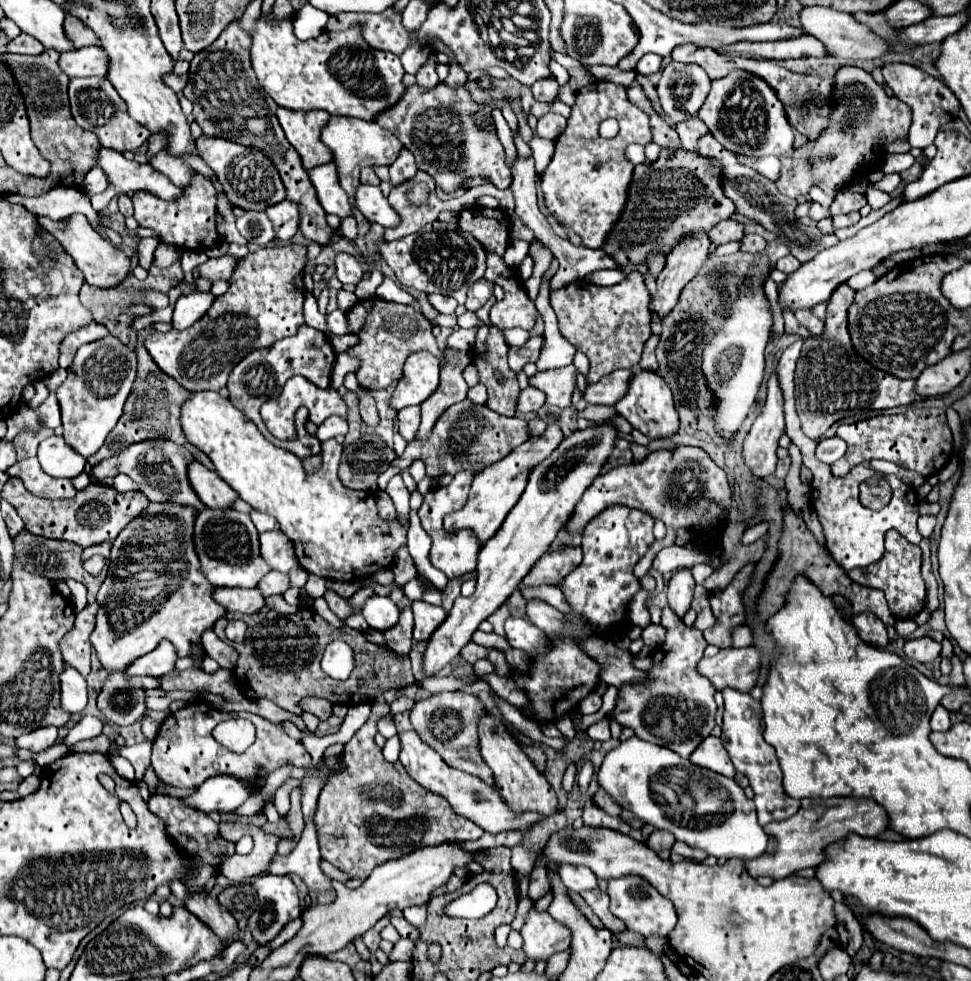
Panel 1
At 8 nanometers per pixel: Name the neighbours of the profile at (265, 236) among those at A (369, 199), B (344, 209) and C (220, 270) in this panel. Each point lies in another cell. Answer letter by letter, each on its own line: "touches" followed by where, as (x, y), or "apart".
A: apart
B: apart
C: apart

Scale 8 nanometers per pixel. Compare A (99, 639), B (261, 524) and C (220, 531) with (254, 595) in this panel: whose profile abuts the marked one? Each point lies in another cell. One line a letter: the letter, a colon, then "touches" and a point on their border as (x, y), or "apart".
A: touches (217, 601)
B: apart
C: touches (237, 586)

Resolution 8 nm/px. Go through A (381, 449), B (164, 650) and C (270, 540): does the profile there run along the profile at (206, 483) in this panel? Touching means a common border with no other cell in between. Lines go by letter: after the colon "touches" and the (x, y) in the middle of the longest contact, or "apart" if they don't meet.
A: apart
B: apart
C: apart

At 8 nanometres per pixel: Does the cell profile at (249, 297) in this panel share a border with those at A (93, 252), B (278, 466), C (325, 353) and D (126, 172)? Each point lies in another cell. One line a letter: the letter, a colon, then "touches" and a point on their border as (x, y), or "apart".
A: apart
B: touches (204, 390)
C: touches (261, 348)
D: apart

